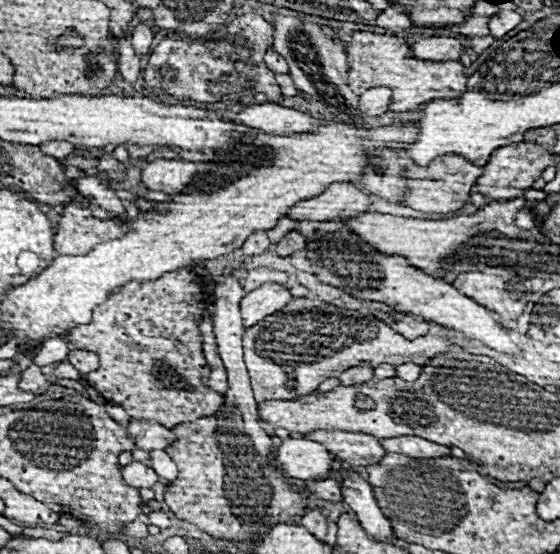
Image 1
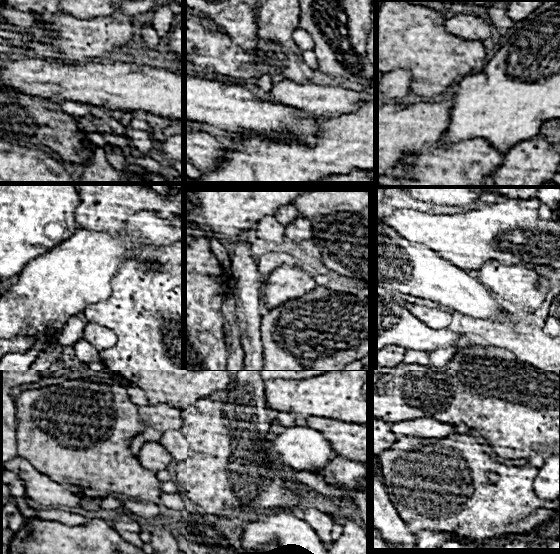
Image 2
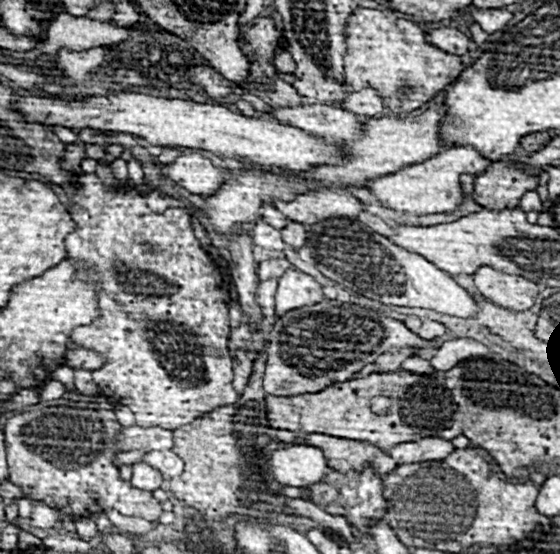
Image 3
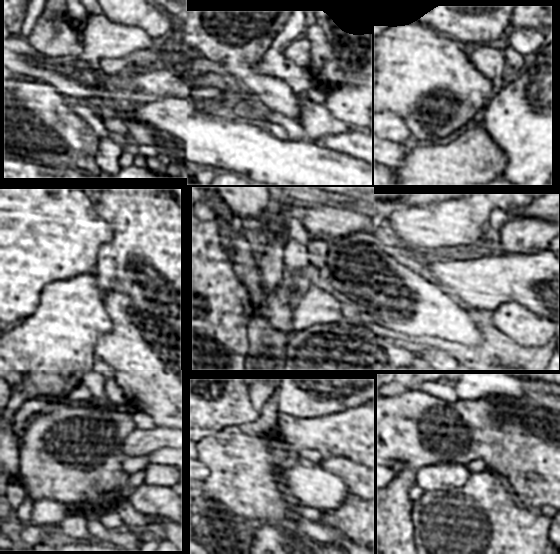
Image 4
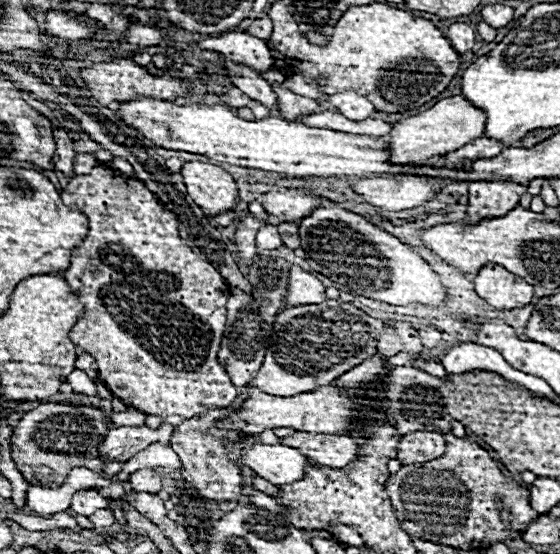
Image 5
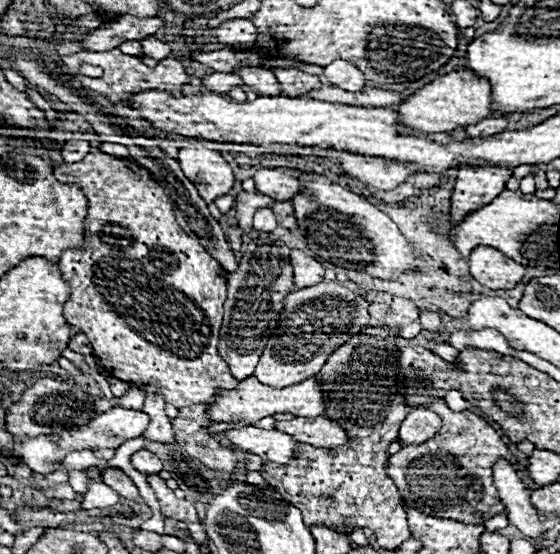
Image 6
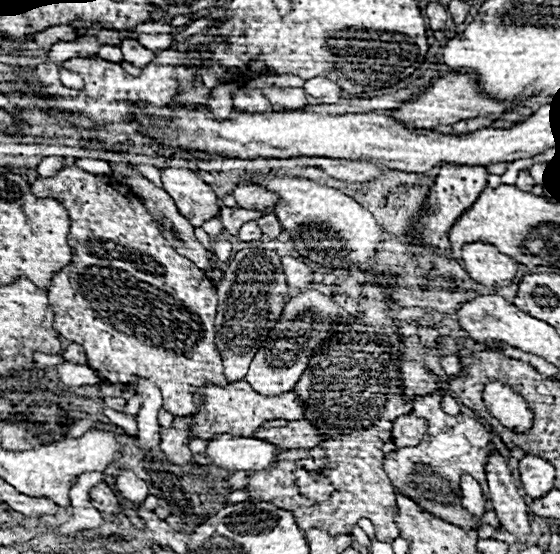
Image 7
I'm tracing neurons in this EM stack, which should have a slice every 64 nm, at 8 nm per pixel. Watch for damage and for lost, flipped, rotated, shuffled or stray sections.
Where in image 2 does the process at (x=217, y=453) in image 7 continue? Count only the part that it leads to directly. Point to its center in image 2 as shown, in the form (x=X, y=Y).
(x=299, y=448)

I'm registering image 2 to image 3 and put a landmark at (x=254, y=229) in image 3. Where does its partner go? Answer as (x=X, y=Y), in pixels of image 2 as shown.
(x=258, y=223)

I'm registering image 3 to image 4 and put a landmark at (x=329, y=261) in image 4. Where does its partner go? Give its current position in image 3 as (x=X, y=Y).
(x=306, y=242)

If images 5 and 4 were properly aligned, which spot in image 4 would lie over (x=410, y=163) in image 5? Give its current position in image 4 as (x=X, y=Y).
(x=442, y=200)

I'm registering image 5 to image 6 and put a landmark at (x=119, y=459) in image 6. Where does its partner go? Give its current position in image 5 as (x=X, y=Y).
(x=120, y=479)

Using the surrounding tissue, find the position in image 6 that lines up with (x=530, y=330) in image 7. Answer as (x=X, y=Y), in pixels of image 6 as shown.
(x=529, y=330)

